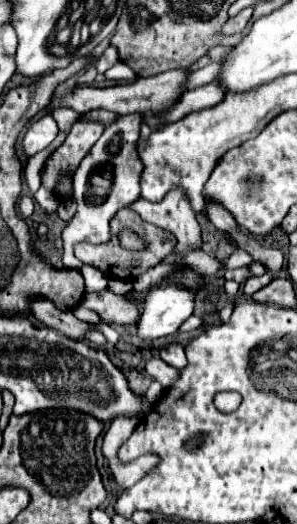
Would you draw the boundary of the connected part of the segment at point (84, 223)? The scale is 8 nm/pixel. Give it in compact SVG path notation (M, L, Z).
M126 114L120 116L114 124L110 124L100 140L92 146L92 150L84 156L78 170L74 172L74 200L78 204L76 216L62 232L64 240L64 266L80 270L83 263L72 252L72 246L78 240L86 240L92 244L106 242L110 238L110 218L120 210L138 200L138 172L142 172L142 164L138 164L138 152L134 148L140 138L142 114Z

